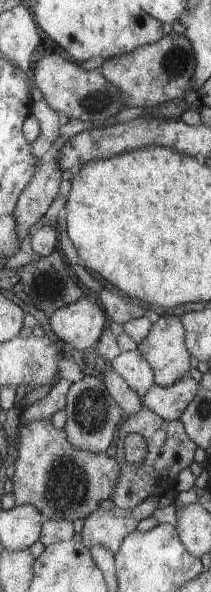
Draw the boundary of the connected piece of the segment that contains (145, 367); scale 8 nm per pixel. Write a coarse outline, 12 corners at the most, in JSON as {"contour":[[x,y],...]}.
{"contour":[[137,347],[111,367],[140,397],[155,384],[154,369]]}

